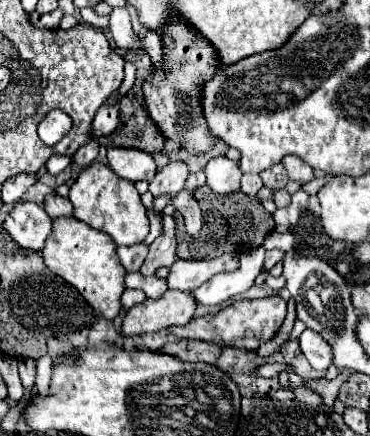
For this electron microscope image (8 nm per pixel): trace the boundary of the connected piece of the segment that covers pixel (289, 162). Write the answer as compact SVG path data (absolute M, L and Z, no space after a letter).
M287 155L283 161L283 167L287 169L289 179L292 181L311 181L313 169L297 155Z

